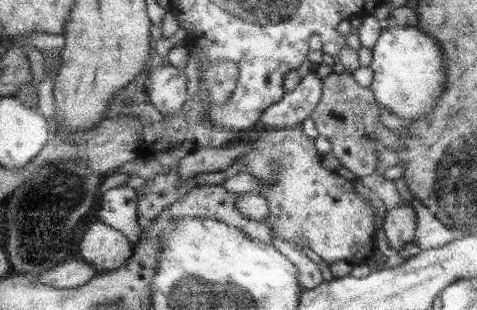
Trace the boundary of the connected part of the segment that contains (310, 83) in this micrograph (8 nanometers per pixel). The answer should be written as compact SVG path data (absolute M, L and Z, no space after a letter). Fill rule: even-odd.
M309 72L281 102L267 108L262 113L260 121L268 129L283 129L303 122L321 102L323 81L324 79L319 78L316 73Z

